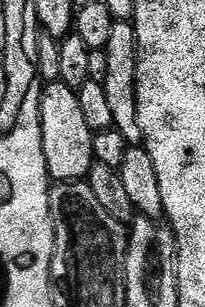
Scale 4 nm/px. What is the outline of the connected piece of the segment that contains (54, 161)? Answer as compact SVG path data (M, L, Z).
M57 79L47 89L41 90L38 98L38 114L42 124L42 146L46 169L50 172L51 182L80 181L89 178L90 168L96 164L93 153L95 130L88 127L84 120L84 111L80 111L80 99L77 92L69 89Z

